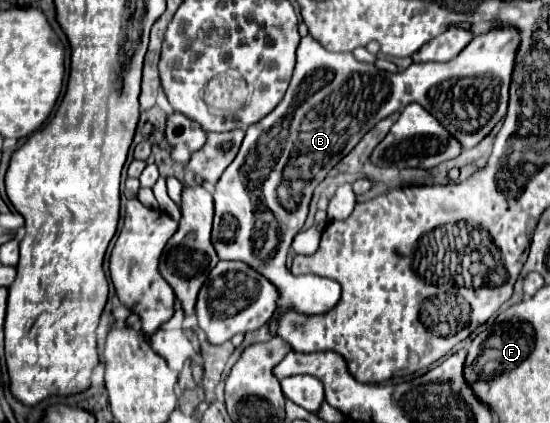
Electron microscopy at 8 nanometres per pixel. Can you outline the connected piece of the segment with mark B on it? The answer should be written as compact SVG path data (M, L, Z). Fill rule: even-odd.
M498 23L488 33L476 35L466 45L466 49L448 63L412 63L406 71L388 73L378 69L376 65L356 61L352 53L330 53L316 39L306 35L296 49L294 75L282 103L278 103L278 107L270 115L248 127L234 163L226 167L222 179L218 179L216 183L212 243L218 251L218 257L244 261L266 279L270 279L280 291L280 311L284 311L286 307L308 315L330 311L340 299L340 285L332 279L328 281L326 277L316 277L313 274L294 277L286 267L290 243L306 221L308 203L314 187L344 155L354 149L354 145L380 119L404 109L412 101L430 111L442 123L442 127L446 127L446 131L450 131L450 135L454 135L458 143L462 143L462 149L476 147L506 115L514 55L518 53L518 39L520 35L516 27L504 27L504 23ZM338 91L342 99L334 111L334 97L338 97Z

